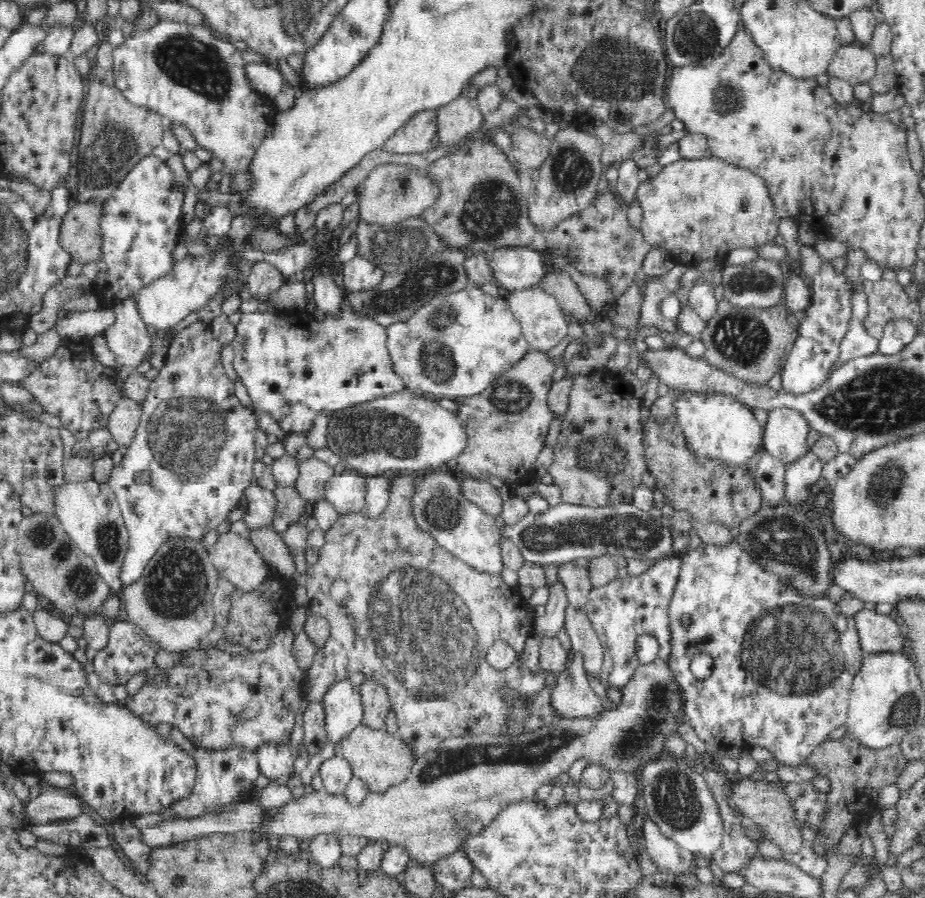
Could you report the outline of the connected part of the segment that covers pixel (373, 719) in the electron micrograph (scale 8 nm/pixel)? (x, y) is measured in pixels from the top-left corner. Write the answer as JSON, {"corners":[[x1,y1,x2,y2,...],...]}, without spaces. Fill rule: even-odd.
{"corners":[[365,680,360,686,363,702,363,723,370,728,385,728,386,717,392,707,387,688,375,680]]}

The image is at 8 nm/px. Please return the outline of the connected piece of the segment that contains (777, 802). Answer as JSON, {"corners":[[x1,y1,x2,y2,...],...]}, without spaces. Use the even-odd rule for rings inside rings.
{"corners":[[738,778,731,790,731,802,740,810,746,822,754,822,784,852,796,853,802,846,802,833,792,797,787,792,788,783,777,781,754,781,749,778]]}

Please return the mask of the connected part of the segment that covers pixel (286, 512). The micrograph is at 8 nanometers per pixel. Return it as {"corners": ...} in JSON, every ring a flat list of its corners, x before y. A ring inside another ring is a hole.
{"corners":[[277,487,273,496,276,504,274,504,275,508,270,527,274,531,282,534,293,523,309,518,310,508,304,504,305,501,298,495,294,487]]}

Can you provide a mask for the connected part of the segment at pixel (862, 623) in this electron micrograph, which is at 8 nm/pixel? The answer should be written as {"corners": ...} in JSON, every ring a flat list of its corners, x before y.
{"corners":[[863,608,852,617,858,642,864,653,880,650,900,650,904,638,900,626,890,617]]}

